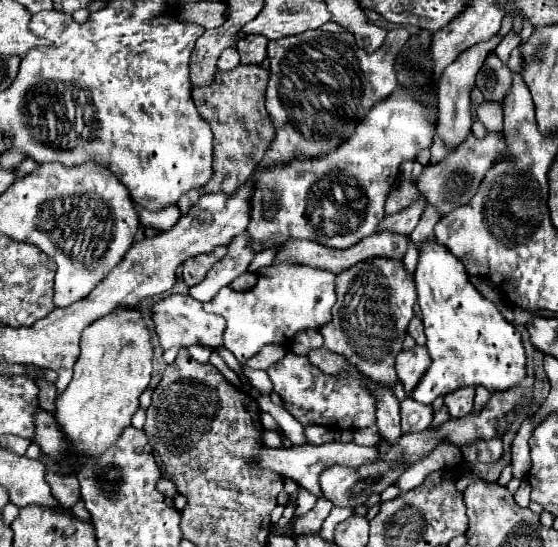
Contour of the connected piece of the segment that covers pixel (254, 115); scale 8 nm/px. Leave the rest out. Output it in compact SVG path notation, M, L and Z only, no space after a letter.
M239 65L231 71L217 71L215 79L207 87L193 89L195 105L199 107L199 113L205 115L207 121L211 121L211 127L215 129L215 143L213 143L213 177L211 181L195 189L195 197L189 195L183 197L183 203L189 201L189 205L195 205L201 195L205 193L229 193L235 191L235 187L241 187L255 169L255 163L263 157L267 143L273 135L271 119L267 115L265 107L265 91L269 80L269 71L259 65Z

